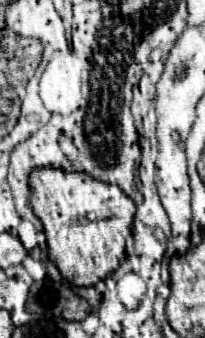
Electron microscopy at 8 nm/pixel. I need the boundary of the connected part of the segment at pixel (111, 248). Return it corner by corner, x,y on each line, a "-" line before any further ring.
33,170
29,176
31,186
31,206
35,216
43,222
43,232
49,244
49,260
59,268
61,276
75,286
93,286
97,280
105,280
119,268
121,258
125,256
125,238
131,234
135,204
119,188
105,182
97,182
81,172
63,172
63,170

